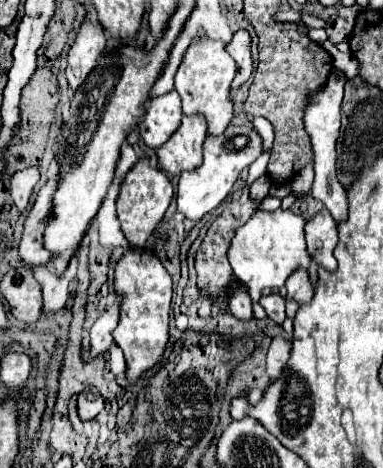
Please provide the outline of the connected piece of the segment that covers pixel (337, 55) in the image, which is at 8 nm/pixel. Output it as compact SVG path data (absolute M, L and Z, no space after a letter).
M325 41L325 43L321 43L321 45L323 45L325 51L329 51L329 55L333 57L333 65L339 67L339 69L343 69L345 75L347 75L349 79L359 75L359 63L353 59L353 55L349 55L349 53L341 53L331 41Z

